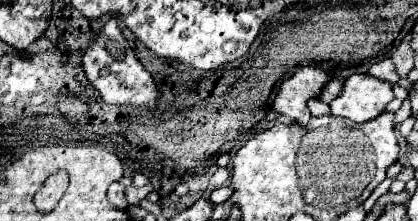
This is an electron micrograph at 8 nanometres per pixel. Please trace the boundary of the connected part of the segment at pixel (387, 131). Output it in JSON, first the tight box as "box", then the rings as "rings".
{"box":[357,112,399,204],"rings":[[[383,112],[377,118],[361,124],[361,132],[365,132],[365,136],[369,136],[369,144],[373,144],[373,180],[369,180],[369,188],[357,196],[357,204],[369,198],[369,194],[385,180],[385,170],[397,160],[399,146],[393,118],[393,112]]]}

